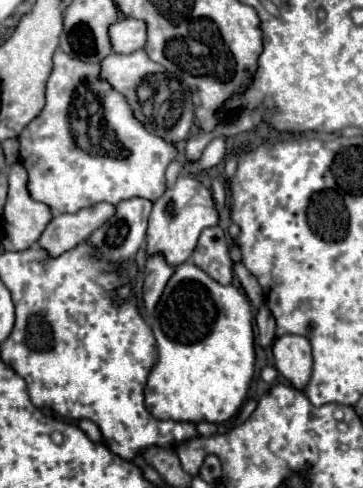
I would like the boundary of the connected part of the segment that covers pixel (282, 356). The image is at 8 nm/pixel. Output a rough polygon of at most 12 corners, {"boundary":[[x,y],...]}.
{"boundary":[[276,338],[276,370],[302,392],[312,376],[308,338]]}

